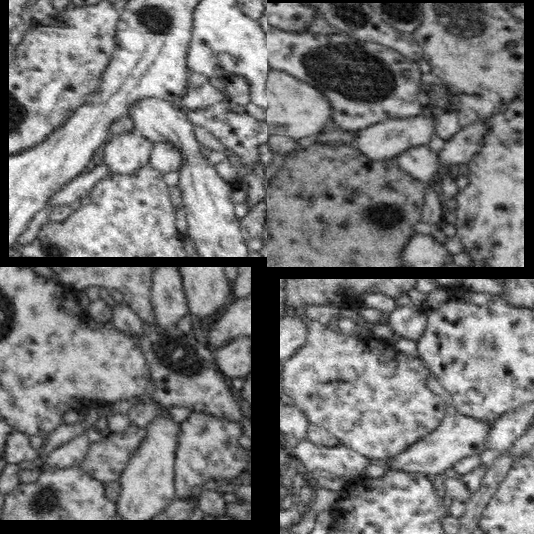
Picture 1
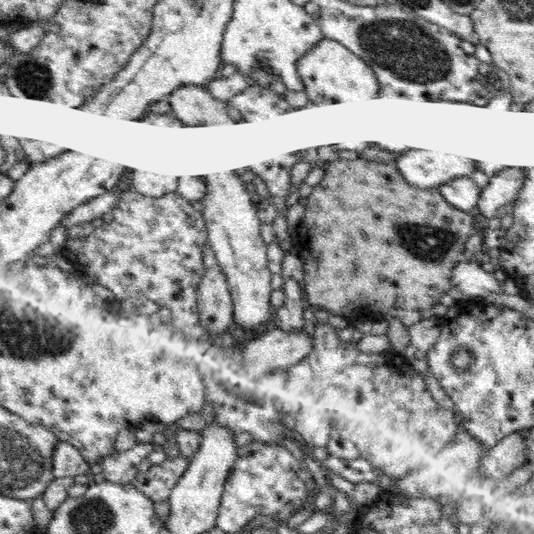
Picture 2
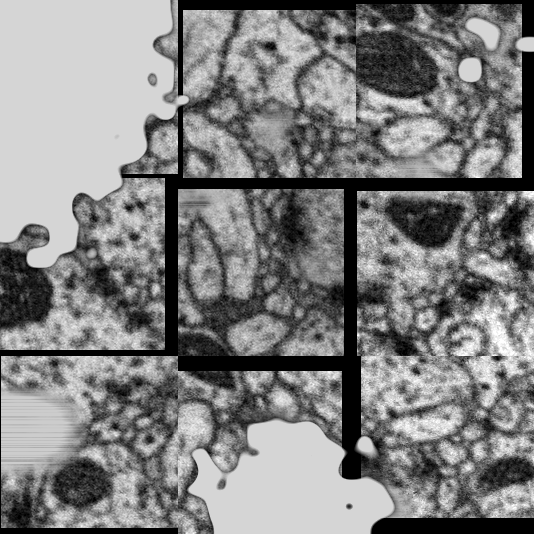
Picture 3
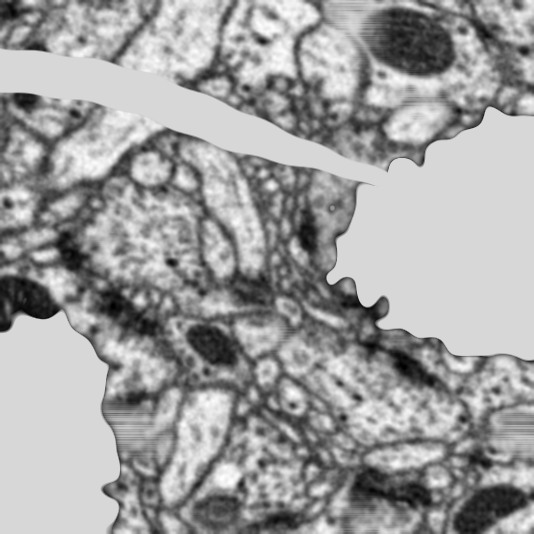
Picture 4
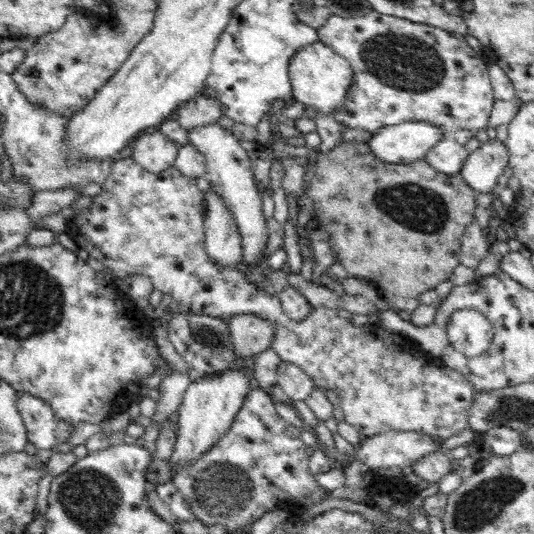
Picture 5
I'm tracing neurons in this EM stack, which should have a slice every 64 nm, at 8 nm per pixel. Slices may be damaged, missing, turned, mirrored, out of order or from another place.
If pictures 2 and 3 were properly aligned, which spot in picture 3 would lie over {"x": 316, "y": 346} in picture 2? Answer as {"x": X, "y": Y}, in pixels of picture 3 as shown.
{"x": 307, "y": 322}

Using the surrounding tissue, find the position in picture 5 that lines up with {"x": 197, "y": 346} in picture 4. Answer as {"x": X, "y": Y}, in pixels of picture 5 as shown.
{"x": 198, "y": 343}

